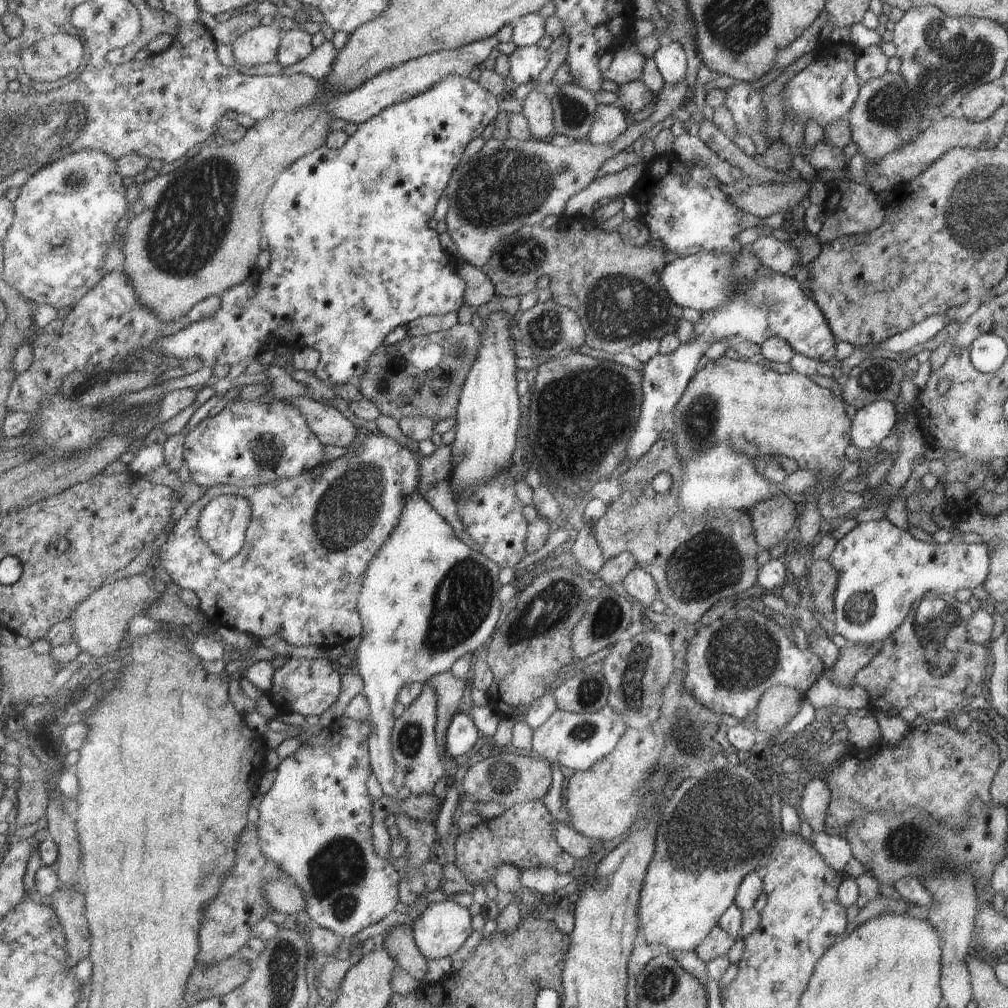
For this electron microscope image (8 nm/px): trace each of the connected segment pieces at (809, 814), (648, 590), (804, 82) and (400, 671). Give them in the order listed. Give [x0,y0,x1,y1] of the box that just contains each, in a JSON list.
[[800,778,830,832],[623,566,661,610],[780,44,860,129],[350,492,504,800]]

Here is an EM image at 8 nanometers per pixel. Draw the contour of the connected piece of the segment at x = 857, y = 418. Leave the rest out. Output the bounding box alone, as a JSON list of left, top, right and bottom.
[851,400,896,450]

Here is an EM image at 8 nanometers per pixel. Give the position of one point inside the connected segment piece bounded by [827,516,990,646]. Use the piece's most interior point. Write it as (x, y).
(882, 569)

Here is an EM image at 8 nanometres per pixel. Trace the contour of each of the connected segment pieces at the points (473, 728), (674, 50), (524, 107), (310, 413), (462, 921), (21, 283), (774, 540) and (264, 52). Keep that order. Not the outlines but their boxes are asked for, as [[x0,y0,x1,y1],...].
[[447,712,482,758],[655,40,688,84],[519,89,557,140],[292,396,359,448],[414,896,474,960],[4,150,131,310],[750,494,797,551],[233,24,284,66]]

